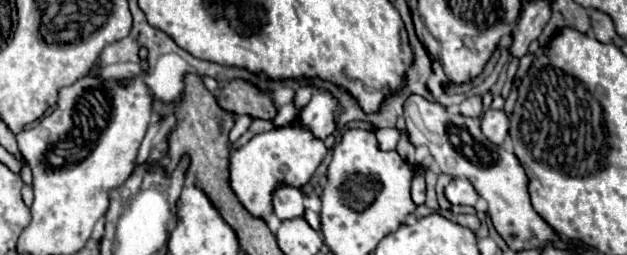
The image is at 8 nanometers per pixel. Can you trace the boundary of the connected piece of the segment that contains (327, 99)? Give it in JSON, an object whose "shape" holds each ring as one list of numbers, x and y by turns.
{"shape":[[316,91,312,95,312,101,300,111,300,119,316,137,326,139,336,129,336,113,338,111,338,99,330,91]]}

